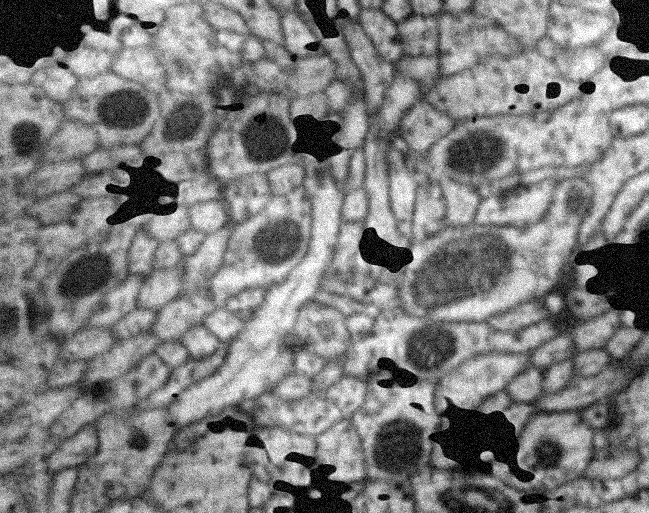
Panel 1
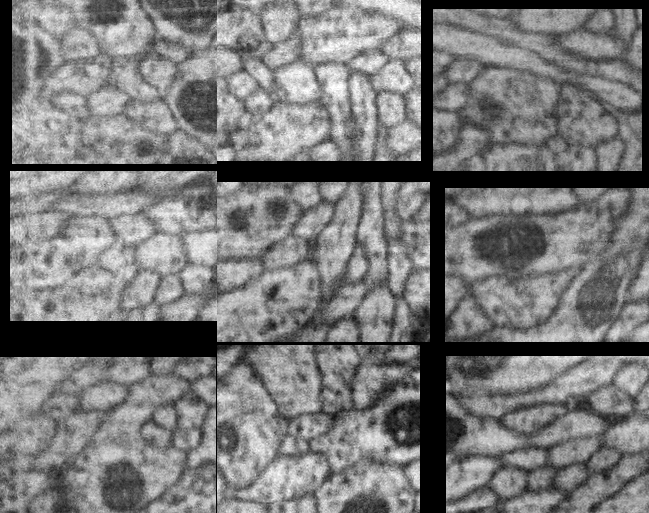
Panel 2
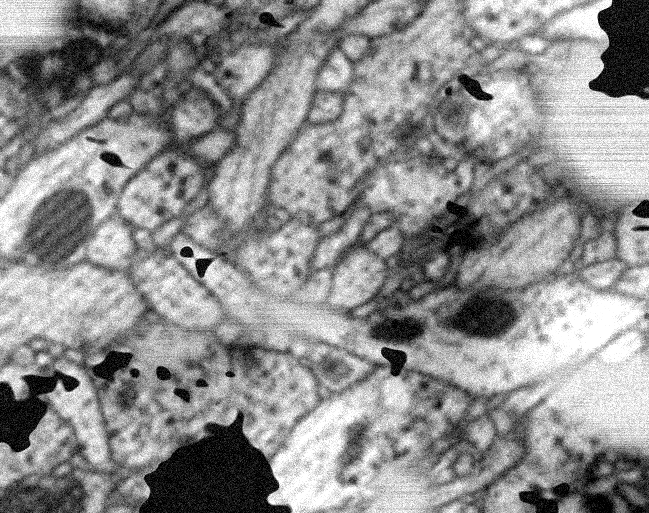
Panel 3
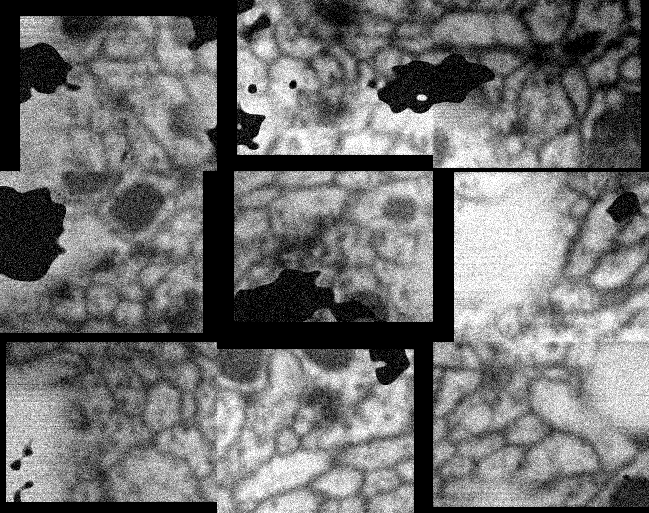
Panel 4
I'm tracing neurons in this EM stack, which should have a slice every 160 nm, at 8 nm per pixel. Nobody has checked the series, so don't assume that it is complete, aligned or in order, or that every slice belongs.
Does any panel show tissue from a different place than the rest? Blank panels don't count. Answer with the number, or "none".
3

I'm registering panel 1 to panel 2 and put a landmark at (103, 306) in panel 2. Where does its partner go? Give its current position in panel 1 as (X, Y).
(94, 288)

